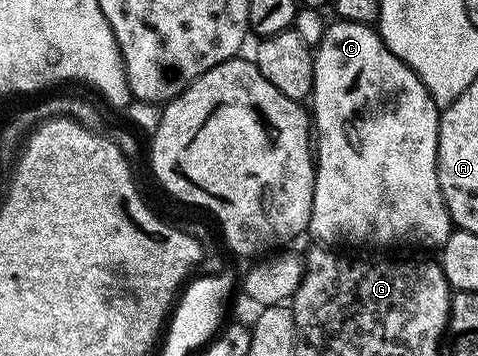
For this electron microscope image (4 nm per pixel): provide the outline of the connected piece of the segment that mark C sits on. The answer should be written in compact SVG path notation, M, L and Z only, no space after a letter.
M345 19L329 22L324 29L322 41L314 49L312 56L314 65L314 81L312 82L312 103L310 115L314 120L316 165L316 184L314 185L314 205L312 216L308 222L308 231L313 240L324 245L339 245L344 247L436 247L443 248L445 241L454 230L452 218L448 216L448 206L438 185L436 172L436 150L438 149L438 129L440 128L440 111L438 104L433 101L432 94L422 85L420 78L408 68L402 60L394 57L390 49L382 41L379 30L366 23L355 23Z

